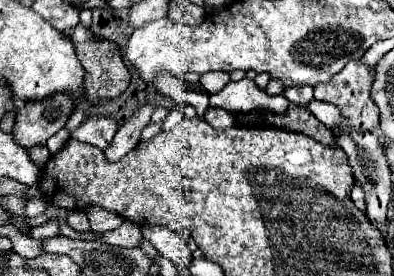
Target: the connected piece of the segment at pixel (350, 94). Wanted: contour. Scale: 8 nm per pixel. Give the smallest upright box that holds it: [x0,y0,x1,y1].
[314,59,378,131]

